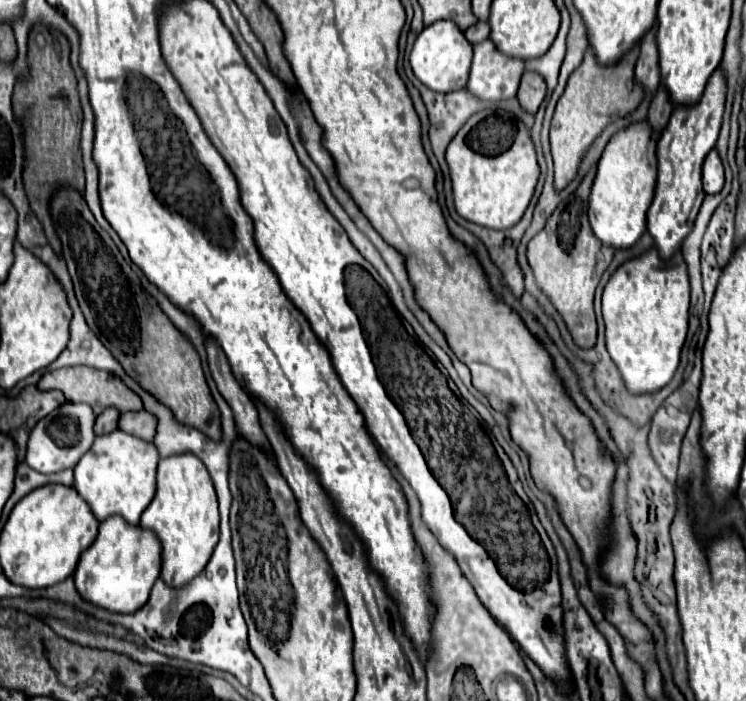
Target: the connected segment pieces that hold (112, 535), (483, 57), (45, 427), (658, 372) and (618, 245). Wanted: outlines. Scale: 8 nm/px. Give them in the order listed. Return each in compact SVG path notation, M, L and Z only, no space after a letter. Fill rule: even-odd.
M110 517L100 523L96 541L80 555L74 571L74 585L82 599L106 609L110 613L132 615L146 605L150 589L158 579L158 543L146 531L122 523L122 519Z
M490 39L474 45L474 59L466 89L480 101L512 99L524 71L520 59L506 59Z
M64 403L54 413L46 415L46 419L40 419L28 439L28 449L26 449L28 467L44 475L72 469L94 443L94 431L92 431L94 419L96 417L90 405L72 405L72 403Z
M650 249L610 277L602 295L606 349L630 395L652 395L672 381L688 331L688 305L690 283L680 253L662 263Z
M648 123L618 131L606 145L588 201L588 219L596 239L612 249L630 249L646 231L646 211L656 183L656 141Z

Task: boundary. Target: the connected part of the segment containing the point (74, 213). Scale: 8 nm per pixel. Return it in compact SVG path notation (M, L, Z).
M58 191L50 207L56 231L62 237L64 261L74 283L76 299L88 327L106 345L112 357L118 359L126 375L166 405L178 423L194 427L210 439L220 441L220 411L204 379L200 357L190 341L170 323L156 301L144 293L140 279L124 261L110 235L96 223L78 191Z

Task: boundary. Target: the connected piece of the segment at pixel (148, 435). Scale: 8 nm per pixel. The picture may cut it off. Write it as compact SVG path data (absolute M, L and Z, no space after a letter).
M132 411L132 413L120 415L118 429L142 441L152 441L154 439L154 417L146 411L136 411L136 413Z

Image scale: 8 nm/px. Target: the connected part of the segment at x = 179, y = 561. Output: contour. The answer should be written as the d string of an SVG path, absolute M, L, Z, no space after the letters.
M182 453L158 463L156 495L142 513L140 527L152 531L160 541L160 579L168 587L180 589L202 573L218 543L218 499L210 475L206 475L206 467L202 467L202 461L196 455Z

